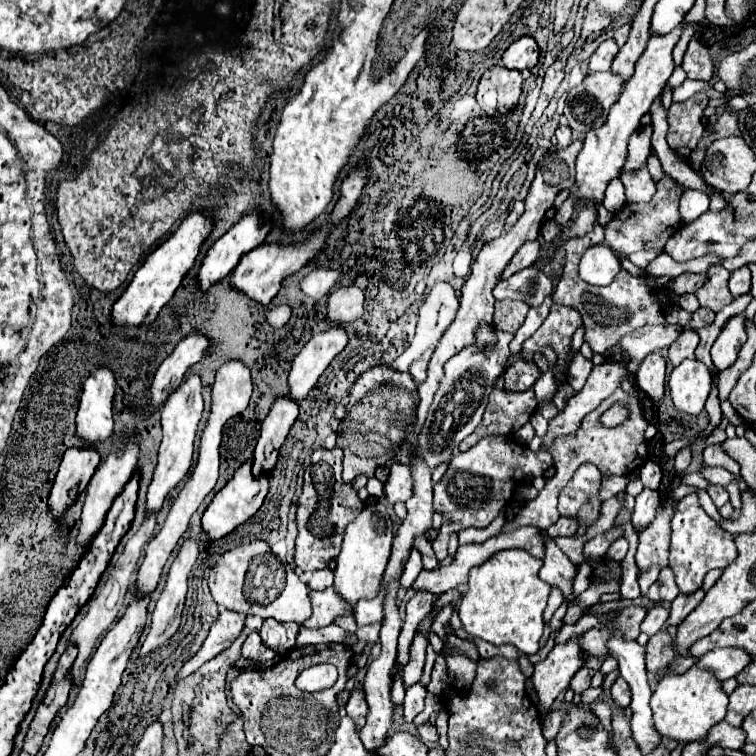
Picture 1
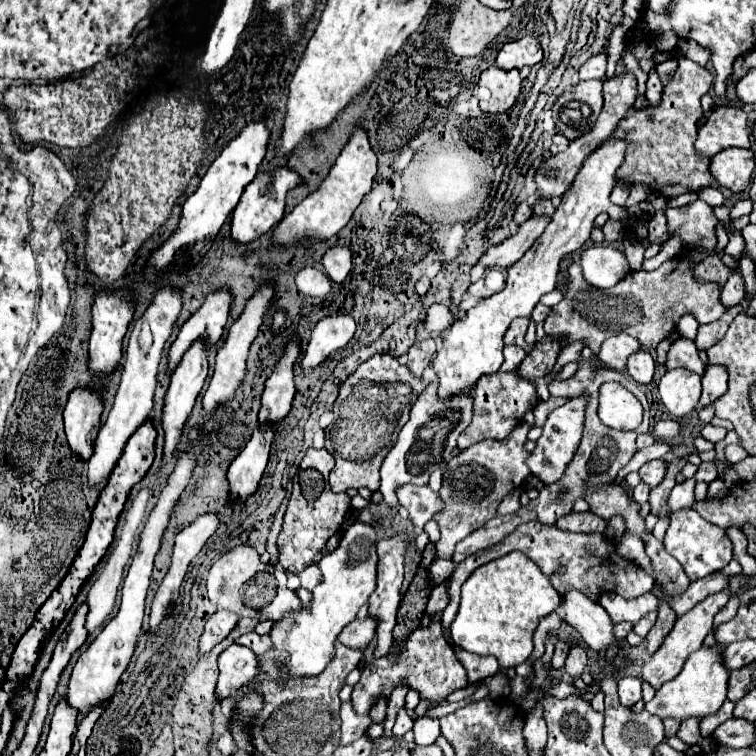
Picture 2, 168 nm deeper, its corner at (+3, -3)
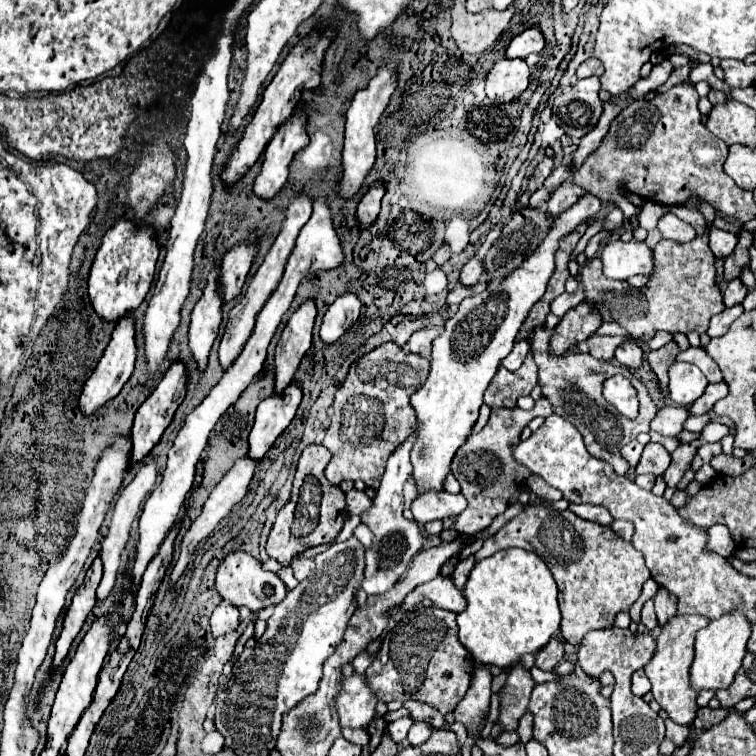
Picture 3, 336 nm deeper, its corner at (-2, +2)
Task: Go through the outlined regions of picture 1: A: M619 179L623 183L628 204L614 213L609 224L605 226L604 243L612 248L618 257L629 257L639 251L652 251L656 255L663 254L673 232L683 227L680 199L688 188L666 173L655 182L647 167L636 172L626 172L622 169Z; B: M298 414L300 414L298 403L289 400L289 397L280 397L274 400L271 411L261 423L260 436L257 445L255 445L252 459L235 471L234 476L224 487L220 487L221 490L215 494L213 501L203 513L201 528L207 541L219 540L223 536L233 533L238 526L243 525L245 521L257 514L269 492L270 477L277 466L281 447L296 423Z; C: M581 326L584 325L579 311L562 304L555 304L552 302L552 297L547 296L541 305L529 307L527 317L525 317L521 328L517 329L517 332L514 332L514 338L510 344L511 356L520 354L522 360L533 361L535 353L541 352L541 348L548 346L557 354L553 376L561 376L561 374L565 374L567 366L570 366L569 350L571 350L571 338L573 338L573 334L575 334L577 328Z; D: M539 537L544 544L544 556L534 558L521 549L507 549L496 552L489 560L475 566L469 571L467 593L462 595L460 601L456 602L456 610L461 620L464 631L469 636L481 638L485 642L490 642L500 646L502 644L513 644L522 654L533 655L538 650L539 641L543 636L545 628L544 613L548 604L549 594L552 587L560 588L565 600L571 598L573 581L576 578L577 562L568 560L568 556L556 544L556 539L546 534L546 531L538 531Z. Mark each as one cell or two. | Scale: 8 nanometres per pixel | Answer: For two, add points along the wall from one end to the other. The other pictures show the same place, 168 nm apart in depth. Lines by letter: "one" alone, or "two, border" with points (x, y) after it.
A: two, border (655, 182), (654, 193), (648, 200), (628, 203)
B: two, border (252, 459), (253, 474), (258, 476), (264, 473), (269, 477)
C: two, border (554, 303), (550, 306), (548, 314), (540, 325), (521, 345), (520, 353)
D: two, border (542, 559), (538, 575), (552, 586)

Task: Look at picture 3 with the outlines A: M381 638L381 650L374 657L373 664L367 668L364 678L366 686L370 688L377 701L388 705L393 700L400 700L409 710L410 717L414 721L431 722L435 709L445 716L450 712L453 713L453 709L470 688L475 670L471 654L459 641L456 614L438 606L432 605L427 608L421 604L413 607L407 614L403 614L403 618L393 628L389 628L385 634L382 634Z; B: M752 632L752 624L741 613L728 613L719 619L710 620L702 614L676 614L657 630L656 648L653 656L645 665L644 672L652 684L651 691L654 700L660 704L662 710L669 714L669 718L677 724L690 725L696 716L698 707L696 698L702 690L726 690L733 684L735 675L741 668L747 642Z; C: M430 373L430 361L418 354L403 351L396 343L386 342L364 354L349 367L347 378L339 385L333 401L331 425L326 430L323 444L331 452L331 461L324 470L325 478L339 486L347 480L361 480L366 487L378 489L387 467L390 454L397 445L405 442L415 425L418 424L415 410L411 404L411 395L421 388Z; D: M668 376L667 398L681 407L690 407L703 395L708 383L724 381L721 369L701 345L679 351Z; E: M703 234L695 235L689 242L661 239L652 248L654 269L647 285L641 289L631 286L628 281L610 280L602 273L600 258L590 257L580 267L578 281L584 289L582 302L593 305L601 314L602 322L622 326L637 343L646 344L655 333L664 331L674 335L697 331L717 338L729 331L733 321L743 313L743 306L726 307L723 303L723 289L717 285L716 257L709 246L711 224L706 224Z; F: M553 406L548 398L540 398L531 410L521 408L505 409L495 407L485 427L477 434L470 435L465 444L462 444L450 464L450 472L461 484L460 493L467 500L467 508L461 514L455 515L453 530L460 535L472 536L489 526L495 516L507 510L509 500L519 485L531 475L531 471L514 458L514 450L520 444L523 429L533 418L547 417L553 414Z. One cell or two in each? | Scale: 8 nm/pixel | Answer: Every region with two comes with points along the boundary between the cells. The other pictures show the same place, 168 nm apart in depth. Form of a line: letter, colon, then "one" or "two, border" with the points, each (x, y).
A: two, border (403, 702), (412, 698), (436, 708)
B: two, border (710, 620), (693, 640), (693, 659), (688, 669), (688, 681), (689, 686), (697, 693)
C: one
D: two, border (676, 361), (684, 360), (692, 363), (706, 377), (708, 382)
E: two, border (725, 306), (709, 320), (706, 331)
F: one

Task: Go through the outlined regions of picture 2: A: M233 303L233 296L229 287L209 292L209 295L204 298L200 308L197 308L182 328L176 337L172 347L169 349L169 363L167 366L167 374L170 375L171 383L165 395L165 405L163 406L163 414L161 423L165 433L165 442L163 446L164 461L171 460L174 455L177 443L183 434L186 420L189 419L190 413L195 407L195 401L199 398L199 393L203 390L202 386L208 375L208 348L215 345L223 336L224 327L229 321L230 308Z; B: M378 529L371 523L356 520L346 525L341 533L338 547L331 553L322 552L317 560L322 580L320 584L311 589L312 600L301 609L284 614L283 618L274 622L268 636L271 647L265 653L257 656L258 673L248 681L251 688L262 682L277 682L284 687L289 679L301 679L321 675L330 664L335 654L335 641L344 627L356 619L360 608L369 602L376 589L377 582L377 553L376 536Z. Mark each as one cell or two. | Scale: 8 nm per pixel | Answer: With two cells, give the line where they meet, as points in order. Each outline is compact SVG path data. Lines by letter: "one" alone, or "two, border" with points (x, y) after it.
A: two, border (207, 348), (201, 339), (196, 339), (182, 355), (170, 375)
B: one

